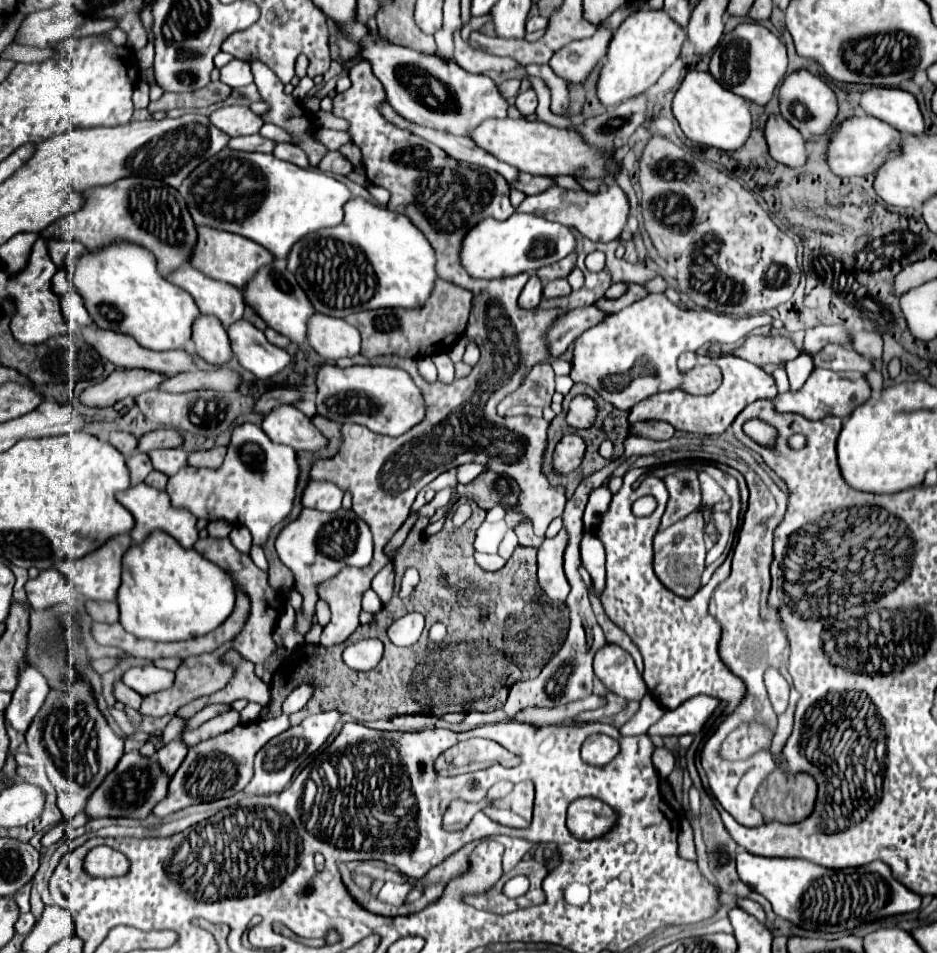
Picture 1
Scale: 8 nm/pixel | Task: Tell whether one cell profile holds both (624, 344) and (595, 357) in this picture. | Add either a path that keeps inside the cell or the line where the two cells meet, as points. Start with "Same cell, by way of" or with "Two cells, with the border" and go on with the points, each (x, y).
Same cell, by way of (616, 358)

